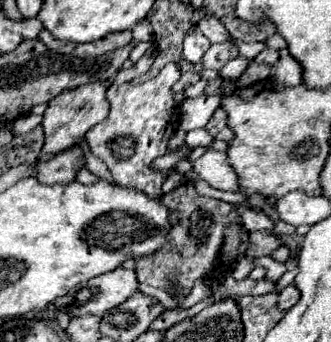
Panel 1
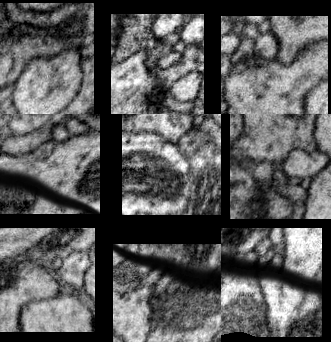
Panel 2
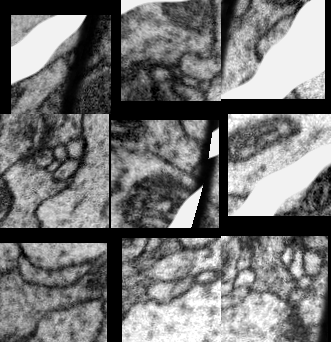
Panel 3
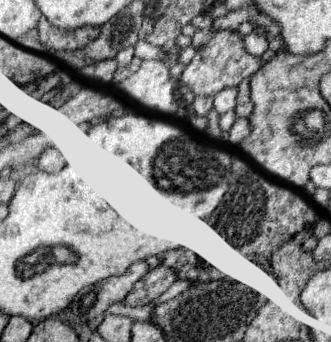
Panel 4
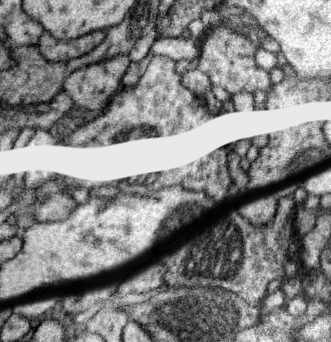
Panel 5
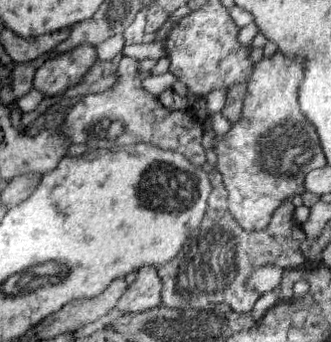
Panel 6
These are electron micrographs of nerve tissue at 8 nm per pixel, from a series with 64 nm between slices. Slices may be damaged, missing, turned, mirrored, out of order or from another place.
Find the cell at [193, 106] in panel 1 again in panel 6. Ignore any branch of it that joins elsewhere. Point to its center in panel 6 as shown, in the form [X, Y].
[216, 100]

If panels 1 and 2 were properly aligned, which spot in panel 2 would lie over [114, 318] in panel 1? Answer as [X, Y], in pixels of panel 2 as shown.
[119, 276]

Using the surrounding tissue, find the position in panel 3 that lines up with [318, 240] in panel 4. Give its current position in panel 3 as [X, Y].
[55, 169]

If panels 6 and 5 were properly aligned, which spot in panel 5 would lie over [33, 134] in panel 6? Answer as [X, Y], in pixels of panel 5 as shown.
[64, 133]

